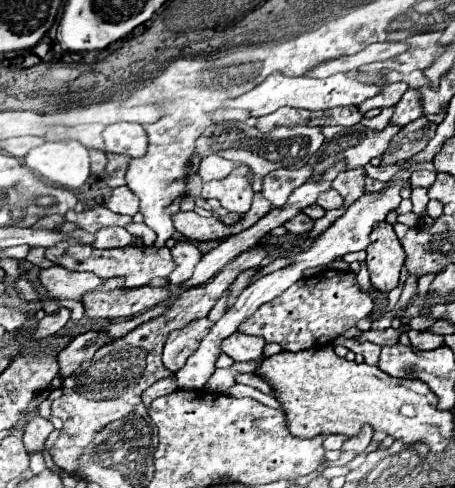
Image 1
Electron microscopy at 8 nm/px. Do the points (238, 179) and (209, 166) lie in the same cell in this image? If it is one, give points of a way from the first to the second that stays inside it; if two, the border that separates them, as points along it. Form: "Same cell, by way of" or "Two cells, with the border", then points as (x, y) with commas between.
Two cells, with the border (204, 183), (225, 179), (226, 177), (228, 177), (228, 175), (230, 175), (230, 173), (234, 169), (243, 166)

